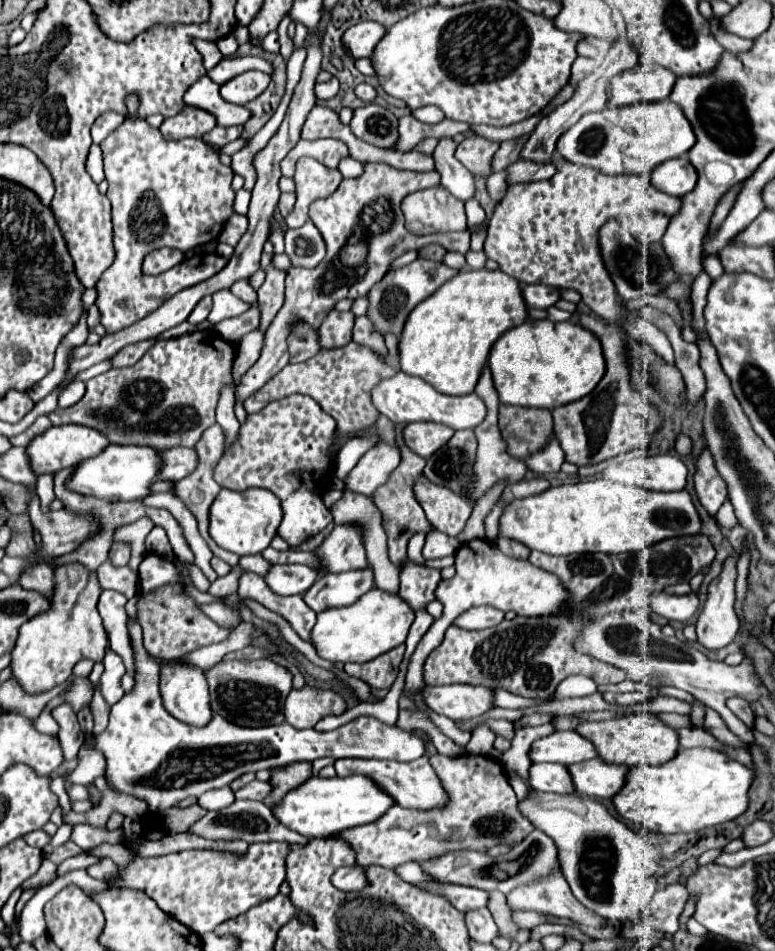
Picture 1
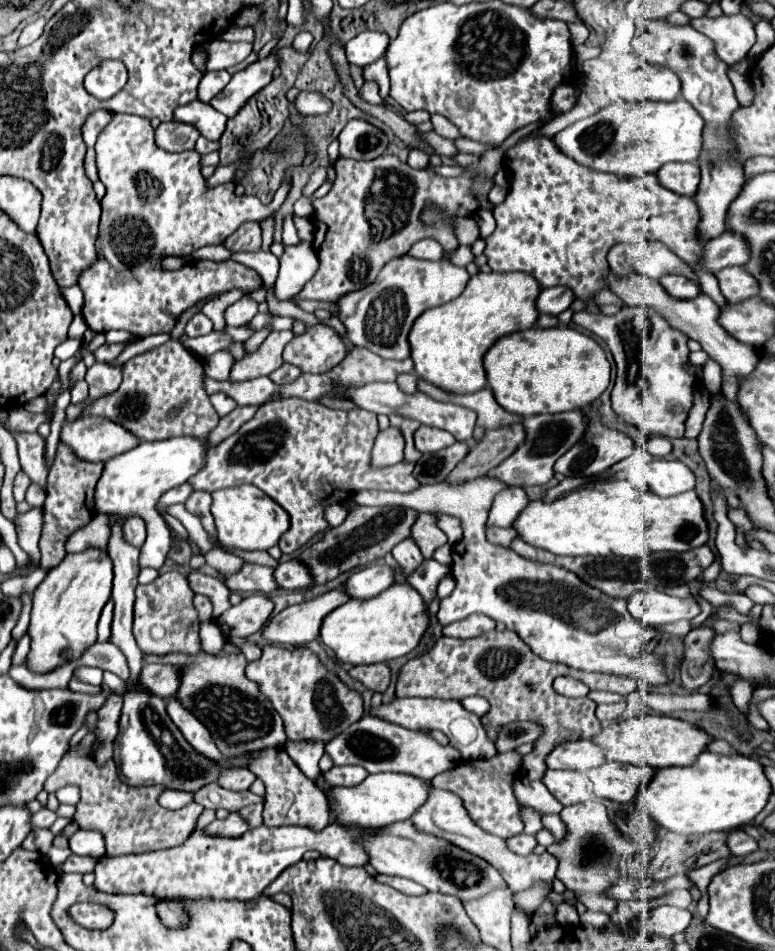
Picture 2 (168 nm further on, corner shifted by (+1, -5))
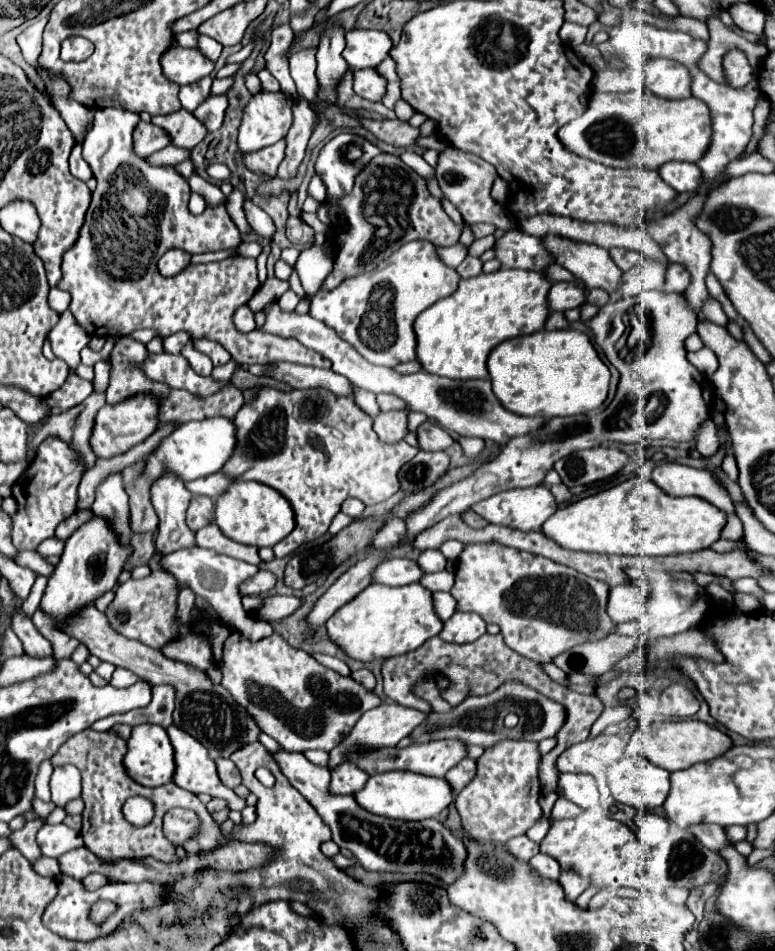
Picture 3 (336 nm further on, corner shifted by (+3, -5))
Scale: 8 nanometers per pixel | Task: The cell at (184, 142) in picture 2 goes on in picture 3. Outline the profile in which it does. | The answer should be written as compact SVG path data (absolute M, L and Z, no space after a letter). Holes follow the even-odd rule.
M140 122L134 130L134 148L140 156L152 156L154 152L172 144L170 134L154 124Z

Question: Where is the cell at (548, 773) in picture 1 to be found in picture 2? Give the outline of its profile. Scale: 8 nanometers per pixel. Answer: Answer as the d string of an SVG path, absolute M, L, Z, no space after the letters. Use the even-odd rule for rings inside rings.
M546 770L544 784L564 806L566 804L586 802L592 796L590 782L588 782L588 778L582 772Z

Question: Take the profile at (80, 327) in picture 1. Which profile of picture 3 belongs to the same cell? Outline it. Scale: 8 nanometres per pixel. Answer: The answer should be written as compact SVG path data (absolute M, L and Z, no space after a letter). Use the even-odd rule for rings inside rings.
M52 287L48 295L48 303L59 314L68 309L70 304L70 294L60 290L60 288Z

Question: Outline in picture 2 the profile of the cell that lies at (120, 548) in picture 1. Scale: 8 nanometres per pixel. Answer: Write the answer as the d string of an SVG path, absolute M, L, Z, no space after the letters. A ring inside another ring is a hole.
M130 516L126 520L126 524L124 524L124 538L130 544L140 548L144 544L144 540L146 540L146 524L144 524L144 520L138 518L138 516Z

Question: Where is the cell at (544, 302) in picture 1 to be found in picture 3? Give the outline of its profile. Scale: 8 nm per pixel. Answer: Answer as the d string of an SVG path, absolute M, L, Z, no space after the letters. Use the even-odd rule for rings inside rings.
M556 282L548 292L548 308L550 312L566 312L570 308L578 308L584 304L586 292L574 282Z

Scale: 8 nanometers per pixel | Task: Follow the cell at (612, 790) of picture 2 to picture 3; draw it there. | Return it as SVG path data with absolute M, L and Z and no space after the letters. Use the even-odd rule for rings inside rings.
M640 754L624 758L618 764L614 764L606 772L604 784L616 802L634 806L640 812L662 806L670 790L668 772L664 768L650 764L646 758L644 758L644 774L642 774Z

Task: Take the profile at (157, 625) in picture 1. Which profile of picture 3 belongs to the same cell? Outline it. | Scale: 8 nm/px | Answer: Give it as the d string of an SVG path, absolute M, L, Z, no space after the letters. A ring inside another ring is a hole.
M152 570L152 574L142 580L124 582L122 586L116 588L116 598L106 612L112 628L116 628L116 632L120 632L126 638L140 640L146 646L164 648L180 634L180 626L176 622L176 612L178 612L176 588L178 588L176 578L162 570Z

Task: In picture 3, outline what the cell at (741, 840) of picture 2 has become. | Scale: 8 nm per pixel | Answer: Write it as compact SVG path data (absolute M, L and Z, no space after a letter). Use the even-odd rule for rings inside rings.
M694 824L692 834L708 848L714 852L720 852L722 848L730 846L730 840L726 836L726 830L720 828L718 824Z

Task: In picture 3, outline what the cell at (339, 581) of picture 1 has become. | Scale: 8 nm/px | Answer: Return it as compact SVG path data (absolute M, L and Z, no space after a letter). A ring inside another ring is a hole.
M392 558L380 562L372 572L372 582L386 584L386 586L402 586L418 582L422 576L420 566L414 560L406 558Z

